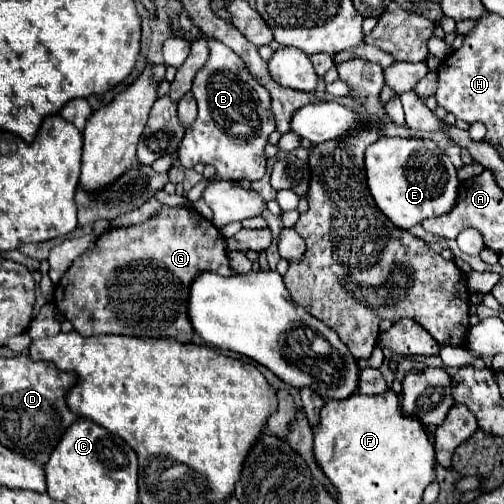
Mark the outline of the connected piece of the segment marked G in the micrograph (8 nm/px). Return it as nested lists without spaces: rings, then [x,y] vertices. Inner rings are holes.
[[[168,208],[148,222],[112,228],[104,232],[96,246],[76,258],[76,262],[66,270],[62,280],[54,290],[56,310],[72,322],[74,330],[82,336],[96,334],[126,334],[126,336],[150,336],[150,338],[174,338],[178,342],[192,340],[192,326],[188,326],[188,316],[184,314],[184,298],[188,298],[188,282],[200,274],[200,270],[216,270],[218,274],[234,274],[226,260],[224,238],[210,220],[202,218],[192,208]]]

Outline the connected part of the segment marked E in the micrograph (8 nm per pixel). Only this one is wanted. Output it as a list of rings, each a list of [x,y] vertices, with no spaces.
[[[382,136],[366,150],[366,182],[376,206],[398,228],[412,228],[424,218],[442,216],[458,198],[456,168],[450,158],[426,138],[388,138]]]

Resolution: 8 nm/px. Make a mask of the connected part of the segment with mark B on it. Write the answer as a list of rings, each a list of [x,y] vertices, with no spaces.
[[[186,10],[180,14],[180,28],[194,40],[206,40],[210,48],[206,64],[194,76],[192,94],[198,102],[198,118],[180,142],[180,164],[184,168],[194,168],[198,162],[214,164],[222,180],[260,180],[266,172],[264,146],[276,128],[268,92],[262,90],[260,82],[248,74],[248,68],[234,54],[234,50],[224,46],[214,36],[204,34]]]

